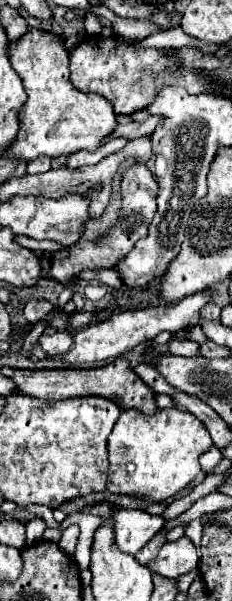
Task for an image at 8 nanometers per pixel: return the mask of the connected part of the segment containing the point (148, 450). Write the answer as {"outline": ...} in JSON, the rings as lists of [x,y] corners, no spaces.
{"outline":[[[123,409],[109,435],[111,467],[107,491],[115,495],[147,497],[155,503],[163,503],[195,479],[201,471],[199,455],[209,447],[209,431],[195,415],[187,411],[163,409],[147,417],[135,409]]]}

